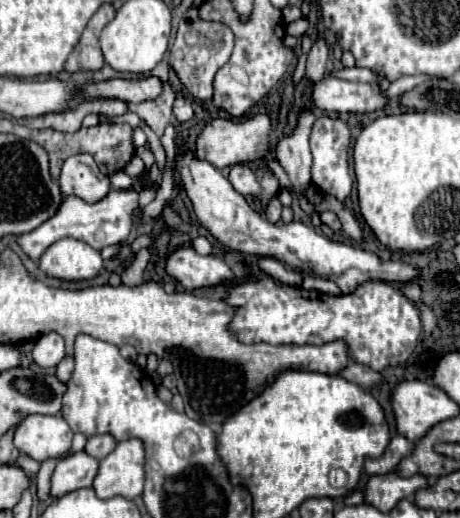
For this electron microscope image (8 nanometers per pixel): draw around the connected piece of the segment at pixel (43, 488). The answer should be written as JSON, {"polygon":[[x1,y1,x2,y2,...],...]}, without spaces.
{"polygon":[[43,461,41,463,41,471,37,473,37,497,39,497,39,501,47,501,49,499,51,471,53,469,55,469,55,461]]}

